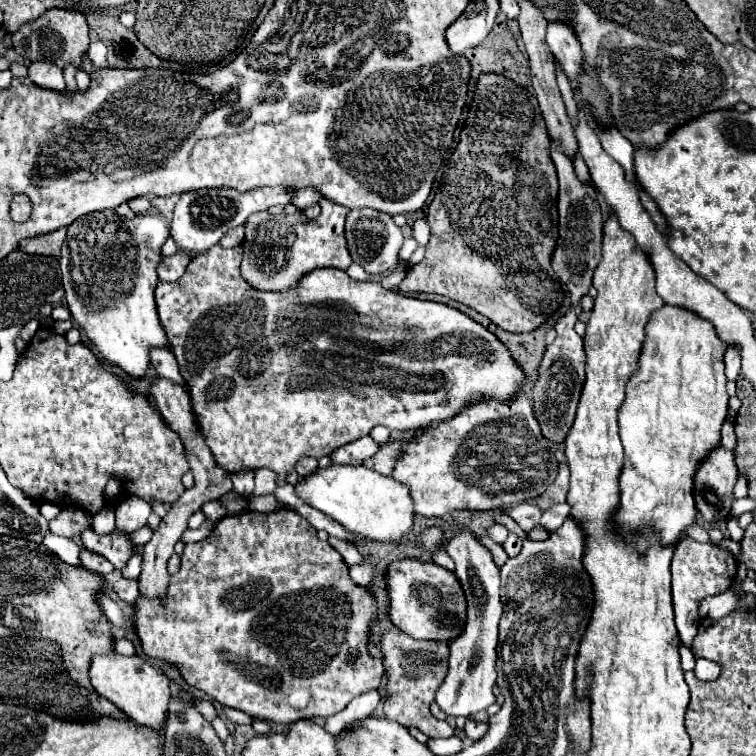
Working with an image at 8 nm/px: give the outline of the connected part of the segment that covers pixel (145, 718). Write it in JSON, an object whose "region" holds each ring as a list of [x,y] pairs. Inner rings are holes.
{"region":[[[96,655],[90,663],[90,681],[96,693],[112,701],[136,723],[154,727],[158,731],[160,725],[164,725],[170,701],[170,679],[164,673],[156,671],[146,659],[124,655]]]}

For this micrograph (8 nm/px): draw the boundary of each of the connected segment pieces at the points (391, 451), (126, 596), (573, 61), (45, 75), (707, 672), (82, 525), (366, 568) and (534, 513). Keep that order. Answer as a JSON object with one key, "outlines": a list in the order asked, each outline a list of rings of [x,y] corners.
{"outlines":[[[[392,443],[392,445],[384,445],[374,457],[370,457],[368,461],[364,461],[364,465],[368,469],[374,469],[382,475],[390,475],[392,473],[392,467],[398,459],[398,455],[402,453],[402,445],[404,443]]],[[[122,577],[122,579],[118,579],[114,583],[114,591],[118,593],[118,597],[122,601],[126,601],[128,605],[134,605],[136,597],[140,595],[140,591],[138,591],[138,579],[126,579],[126,577]]],[[[550,21],[546,29],[546,43],[552,55],[562,63],[568,77],[576,77],[582,73],[584,55],[580,49],[580,41],[576,41],[576,33],[572,33],[570,25]]],[[[40,61],[40,63],[30,63],[28,65],[28,77],[46,89],[54,89],[54,91],[64,91],[64,77],[62,77],[62,69],[58,65],[52,65],[50,61]]],[[[696,659],[694,673],[696,673],[698,679],[708,681],[708,677],[720,677],[720,671],[722,671],[722,665],[720,663],[708,661],[708,659]]],[[[74,505],[64,507],[64,509],[50,521],[50,531],[52,531],[54,535],[64,535],[64,537],[70,537],[70,539],[78,537],[82,531],[86,531],[86,529],[90,529],[90,527],[92,527],[92,517],[90,517],[86,511],[74,507]]],[[[364,561],[362,565],[355,565],[349,567],[349,576],[354,583],[370,587],[370,581],[373,581],[374,569],[369,561]]],[[[528,503],[504,507],[502,511],[504,511],[508,517],[512,517],[512,519],[524,529],[524,533],[530,531],[532,527],[536,527],[536,525],[538,525],[538,519],[540,519],[540,515],[542,515],[542,511],[540,511],[538,507],[534,509],[534,507],[528,505]]]]}

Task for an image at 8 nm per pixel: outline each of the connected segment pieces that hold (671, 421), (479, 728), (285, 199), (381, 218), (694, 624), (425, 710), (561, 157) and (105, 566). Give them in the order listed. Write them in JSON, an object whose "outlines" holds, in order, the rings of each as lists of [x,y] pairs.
{"outlines":[[[[664,305],[654,311],[646,331],[648,335],[640,355],[640,367],[626,387],[626,401],[618,415],[626,461],[620,477],[620,509],[614,519],[628,535],[642,527],[654,527],[668,545],[676,543],[682,531],[696,523],[692,479],[700,461],[710,453],[710,449],[720,445],[720,427],[726,421],[729,408],[724,377],[726,345],[718,339],[710,321],[700,319],[698,315],[694,317],[692,311],[672,305]]],[[[466,719],[466,727],[464,727],[466,735],[472,739],[472,741],[478,741],[486,731],[488,731],[488,725],[486,723],[478,723],[478,721],[472,721],[472,719]]],[[[226,187],[188,191],[180,195],[176,203],[170,233],[182,251],[190,255],[204,253],[212,245],[216,245],[226,231],[242,225],[252,213],[266,211],[272,205],[286,205],[286,203],[291,203],[291,200],[292,190],[284,187],[260,187],[248,193],[238,193],[236,189],[226,189]]],[[[350,209],[346,217],[346,241],[352,259],[364,267],[366,273],[378,275],[390,271],[398,263],[398,249],[402,247],[402,229],[394,225],[392,217],[376,209]]],[[[684,539],[676,545],[674,557],[672,557],[672,601],[674,601],[674,619],[680,641],[686,645],[692,643],[696,629],[698,629],[698,611],[696,605],[700,599],[710,595],[720,595],[726,589],[730,589],[734,577],[736,577],[736,559],[732,553],[712,545],[712,543],[700,543],[694,539]]],[[[394,627],[380,635],[380,649],[384,653],[384,669],[388,677],[382,697],[386,717],[404,727],[412,725],[428,737],[452,737],[454,729],[430,713],[430,701],[448,669],[448,641],[418,641]]],[[[552,143],[552,161],[558,171],[558,243],[552,251],[552,269],[558,273],[562,285],[568,289],[570,303],[578,303],[592,285],[592,275],[602,257],[602,227],[600,227],[600,205],[596,201],[598,193],[592,185],[584,185],[578,181],[572,161],[560,151],[556,143]]],[[[82,549],[82,551],[80,551],[80,559],[82,559],[84,567],[86,567],[86,569],[90,569],[92,573],[108,575],[108,573],[112,573],[112,571],[114,571],[114,569],[112,569],[112,565],[110,565],[108,561],[104,561],[104,557],[100,557],[100,555],[96,555],[96,553],[88,553],[86,549]]]]}

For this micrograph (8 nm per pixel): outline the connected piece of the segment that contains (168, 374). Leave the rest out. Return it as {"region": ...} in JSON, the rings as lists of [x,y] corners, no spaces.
{"region":[[[152,349],[150,357],[152,357],[152,367],[156,369],[158,375],[184,385],[184,379],[182,379],[182,375],[178,371],[176,357],[174,357],[174,353],[170,349]]]}

